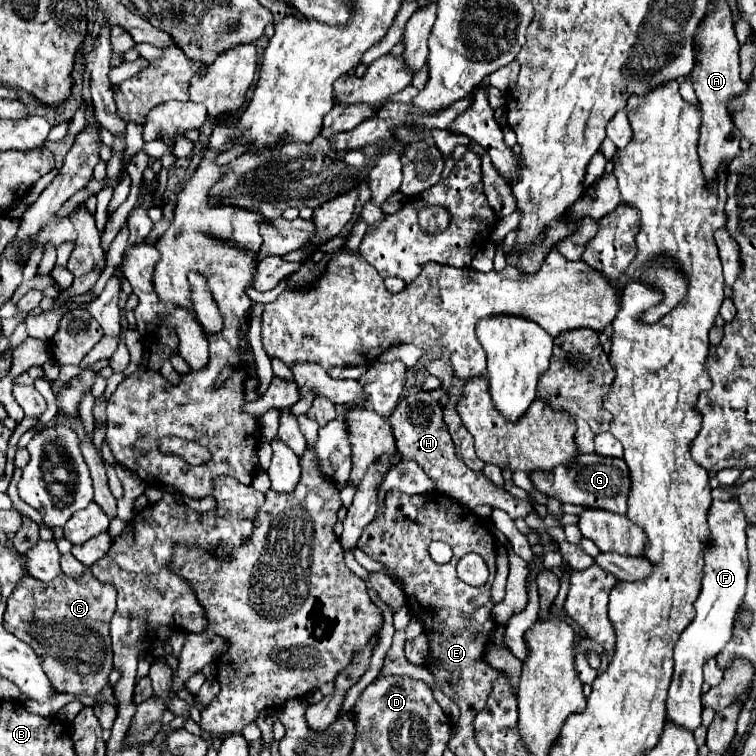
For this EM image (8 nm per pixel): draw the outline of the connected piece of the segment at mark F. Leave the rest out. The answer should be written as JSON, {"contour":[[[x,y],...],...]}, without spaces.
{"contour":[[[713,500],[707,522],[709,522],[711,546],[707,548],[705,554],[705,576],[703,576],[701,594],[693,604],[697,616],[683,630],[679,642],[675,644],[675,674],[667,696],[667,720],[691,732],[701,726],[703,664],[715,658],[733,636],[735,616],[747,590],[747,570],[749,570],[747,544],[745,544],[747,522],[739,504],[735,504],[733,500],[727,502]]]}

